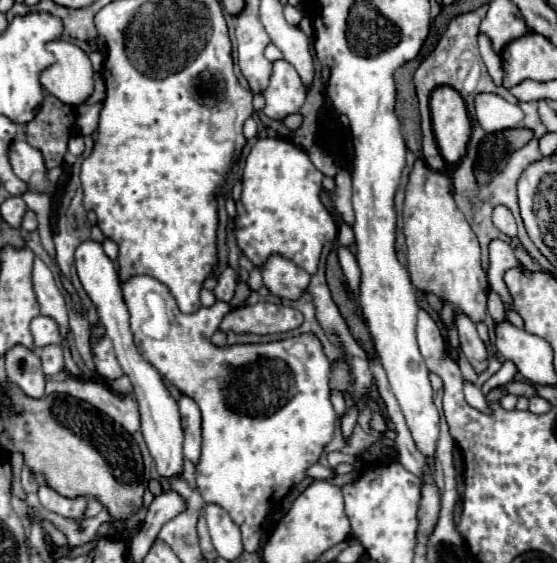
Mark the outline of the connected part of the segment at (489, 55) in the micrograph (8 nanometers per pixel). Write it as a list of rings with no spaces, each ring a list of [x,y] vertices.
[[[479,35],[479,51],[481,51],[481,57],[483,57],[483,61],[485,61],[485,65],[487,65],[489,73],[491,73],[491,77],[493,77],[493,81],[499,85],[499,83],[503,81],[501,59],[499,59],[499,55],[491,49],[491,43],[489,43],[489,39],[487,39],[485,35]]]

